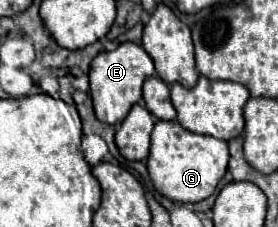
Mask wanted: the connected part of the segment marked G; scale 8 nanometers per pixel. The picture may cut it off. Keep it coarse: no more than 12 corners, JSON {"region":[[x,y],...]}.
{"region":[[158,120],[148,172],[172,202],[214,194],[228,144]]}

